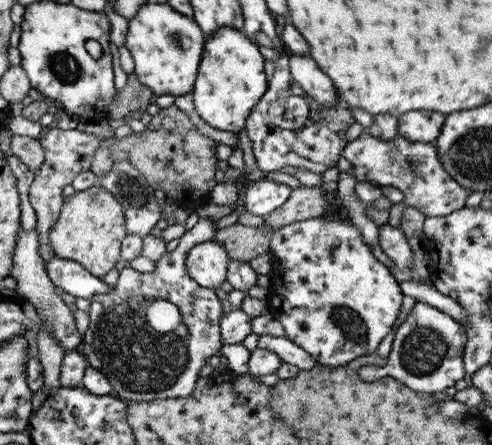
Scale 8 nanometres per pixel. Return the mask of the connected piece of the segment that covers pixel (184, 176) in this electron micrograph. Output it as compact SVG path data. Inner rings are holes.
M176 105L161 108L141 133L123 138L114 136L101 141L90 164L90 170L97 177L93 185L100 187L101 179L113 169L113 165L126 160L150 185L163 190L169 199L183 200L183 196L187 194L193 200L193 196L197 198L201 194L210 194L212 188L215 188L214 174L218 162L215 148L218 143L201 134L187 113Z

